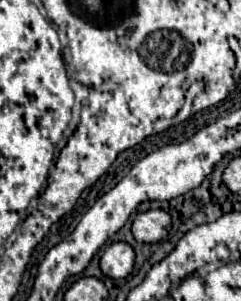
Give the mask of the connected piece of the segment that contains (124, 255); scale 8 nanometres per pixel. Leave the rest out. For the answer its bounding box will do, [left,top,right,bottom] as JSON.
[100,241,134,279]

